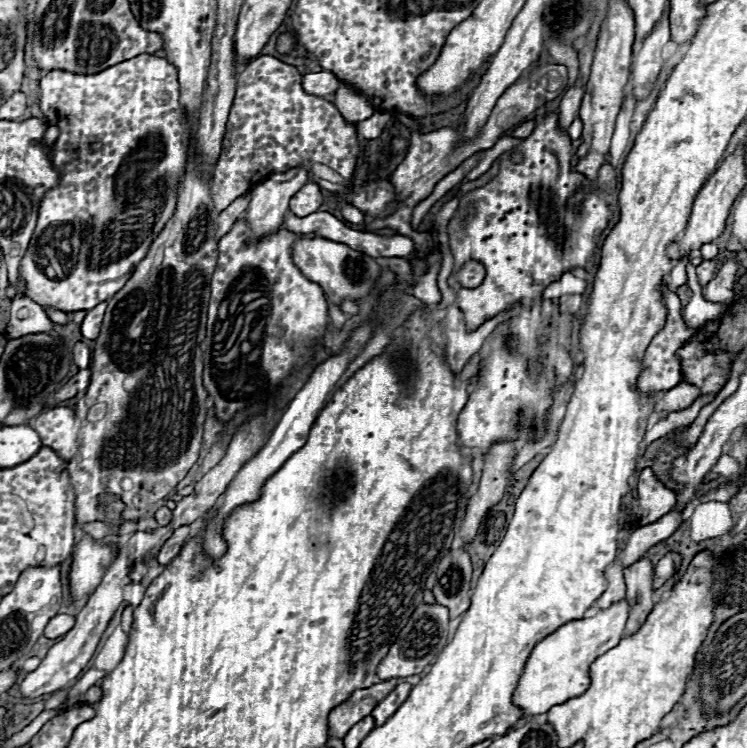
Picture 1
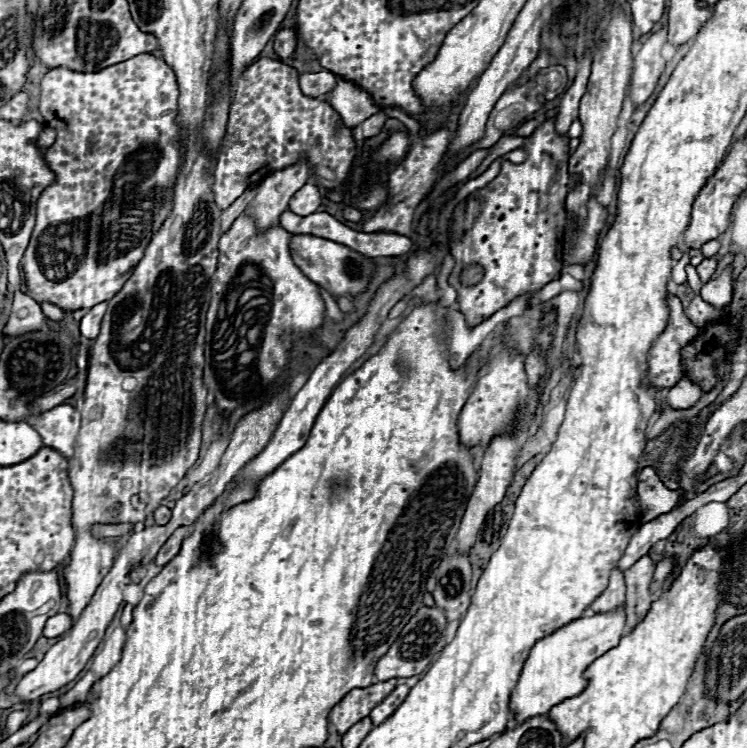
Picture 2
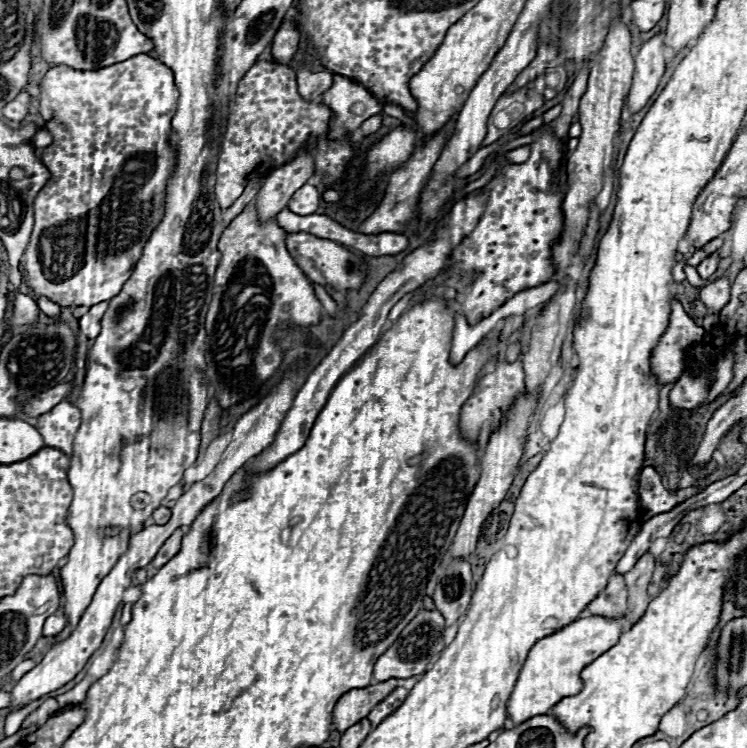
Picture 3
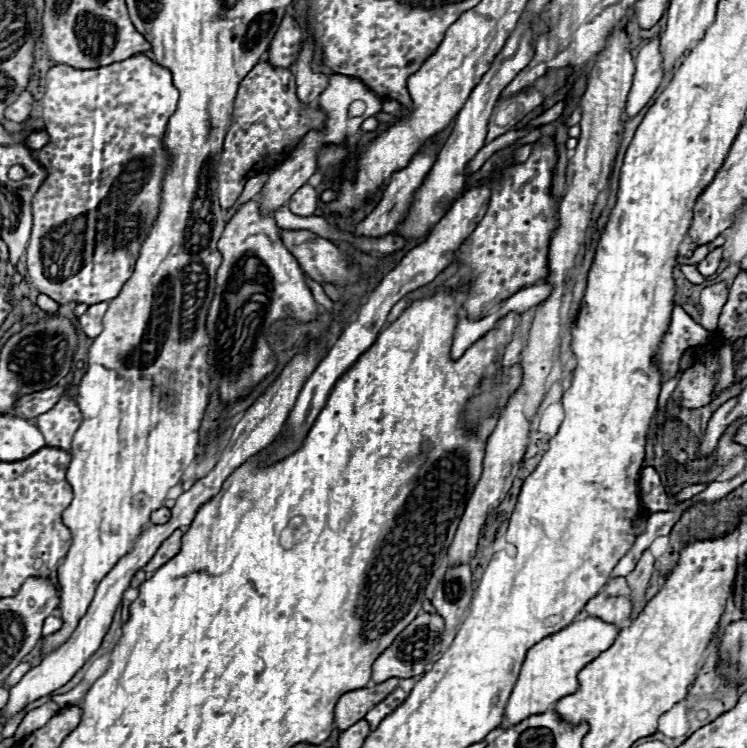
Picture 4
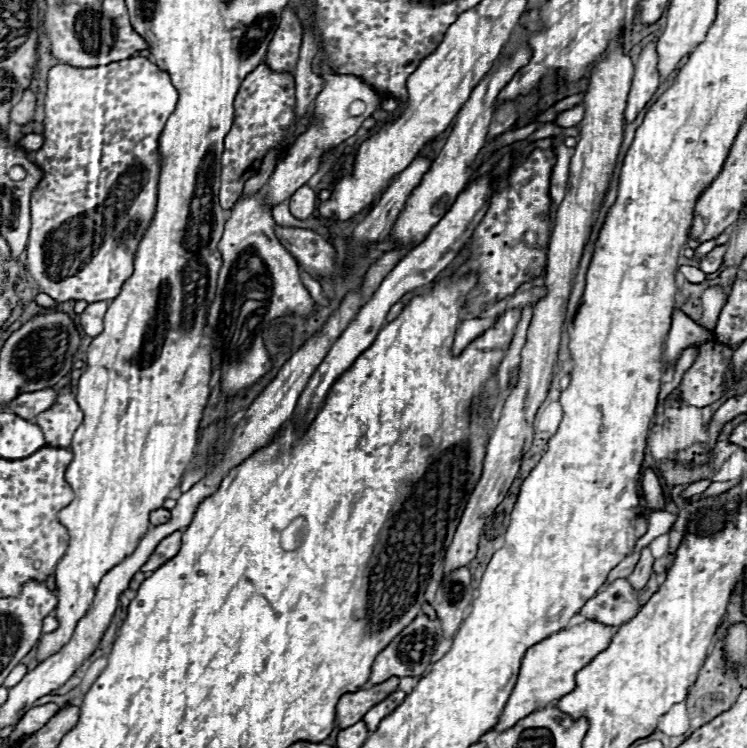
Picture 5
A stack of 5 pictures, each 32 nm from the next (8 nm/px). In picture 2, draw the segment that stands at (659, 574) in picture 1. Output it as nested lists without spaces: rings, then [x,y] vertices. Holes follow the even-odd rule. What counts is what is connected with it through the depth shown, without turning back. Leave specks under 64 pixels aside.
[[[668,556],[668,558],[662,558],[658,564],[656,564],[656,572],[654,572],[654,580],[662,586],[664,584],[664,580],[672,574],[672,570],[674,570],[674,556]]]

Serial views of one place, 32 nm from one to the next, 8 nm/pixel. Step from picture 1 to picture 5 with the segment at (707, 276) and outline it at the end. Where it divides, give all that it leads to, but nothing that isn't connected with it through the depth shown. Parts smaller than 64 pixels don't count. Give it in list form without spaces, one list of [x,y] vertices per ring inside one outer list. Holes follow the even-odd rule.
[[[716,246],[702,262],[700,262],[700,270],[704,272],[704,274],[712,274],[712,272],[716,272],[718,268],[720,268],[720,264],[722,264],[722,260],[724,260],[724,252],[726,252],[726,246]]]

